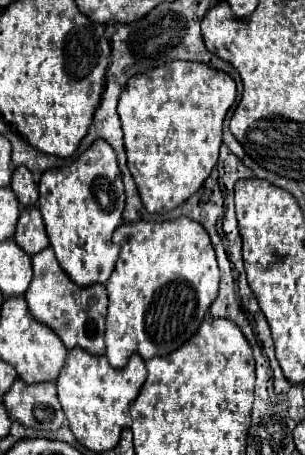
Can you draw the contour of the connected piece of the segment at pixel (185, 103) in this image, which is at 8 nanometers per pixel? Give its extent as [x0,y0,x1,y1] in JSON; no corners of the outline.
[118,60,234,212]

